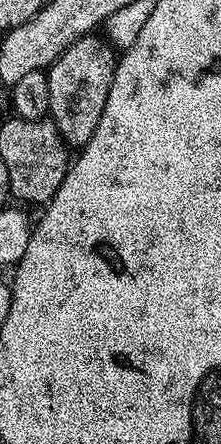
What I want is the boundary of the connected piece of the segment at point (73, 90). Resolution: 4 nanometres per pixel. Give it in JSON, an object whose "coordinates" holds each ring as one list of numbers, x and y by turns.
{"coordinates":[[88,36,78,38,61,57,46,67,45,73,49,84,49,118,59,130,63,141,71,148,82,148,93,136,93,128,97,128,97,120,101,120,101,112,105,112,105,100,109,100,109,88,113,84,117,50,106,37]]}

